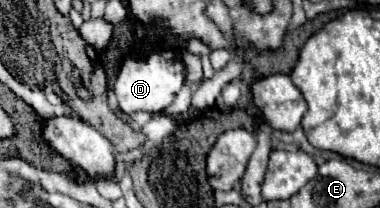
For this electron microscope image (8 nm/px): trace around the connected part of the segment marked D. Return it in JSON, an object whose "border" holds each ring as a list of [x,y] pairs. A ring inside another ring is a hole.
{"border":[[[170,50],[168,52],[154,52],[146,60],[128,58],[122,64],[116,84],[114,84],[114,94],[118,98],[120,110],[126,114],[132,114],[138,110],[162,112],[164,108],[168,108],[172,104],[172,100],[180,92],[182,84],[184,84],[184,62],[182,62],[180,54],[170,52]]]}

